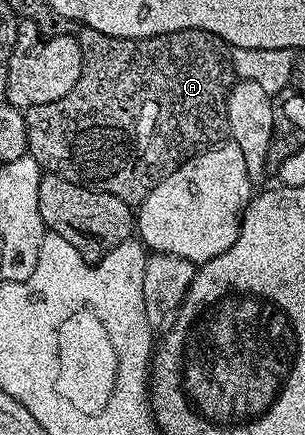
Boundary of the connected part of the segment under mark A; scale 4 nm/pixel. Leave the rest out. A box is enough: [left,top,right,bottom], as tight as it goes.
[25,30,235,206]

